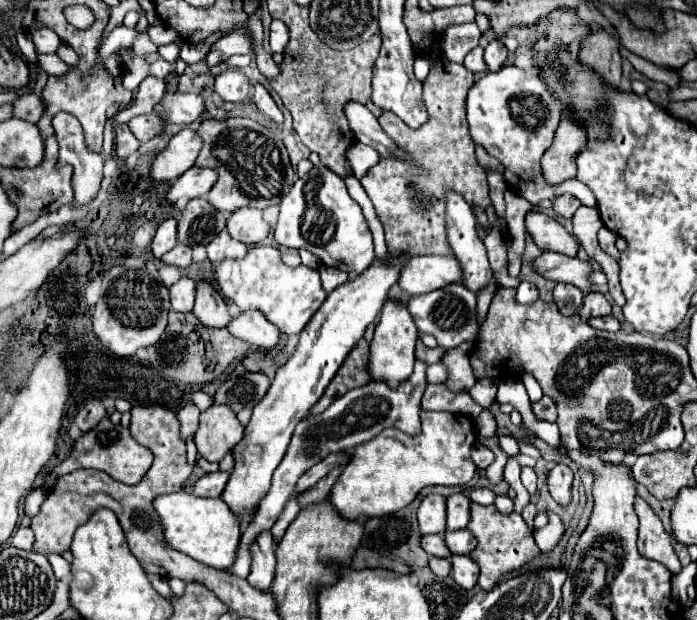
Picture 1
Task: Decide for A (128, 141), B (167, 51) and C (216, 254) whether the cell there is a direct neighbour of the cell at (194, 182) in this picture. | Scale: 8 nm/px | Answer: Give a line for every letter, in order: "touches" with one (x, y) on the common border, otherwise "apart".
A: apart
B: apart
C: apart

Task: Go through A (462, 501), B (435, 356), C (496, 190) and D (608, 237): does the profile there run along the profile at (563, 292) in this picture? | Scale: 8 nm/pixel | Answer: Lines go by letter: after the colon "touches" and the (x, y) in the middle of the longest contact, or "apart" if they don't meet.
A: apart
B: apart
C: apart
D: apart

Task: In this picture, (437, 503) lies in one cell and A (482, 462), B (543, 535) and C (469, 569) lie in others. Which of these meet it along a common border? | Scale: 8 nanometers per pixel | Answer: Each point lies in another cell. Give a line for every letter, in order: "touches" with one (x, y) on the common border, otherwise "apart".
A: apart
B: apart
C: apart

